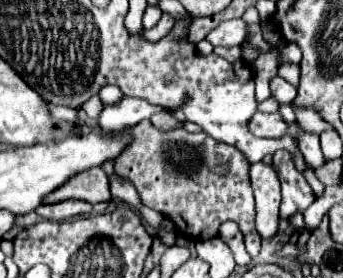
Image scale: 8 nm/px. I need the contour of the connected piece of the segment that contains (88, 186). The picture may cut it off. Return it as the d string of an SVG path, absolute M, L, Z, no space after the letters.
M91 168L91 170L85 170L83 174L75 174L75 178L71 178L71 182L65 182L63 186L59 186L59 190L55 190L55 194L47 194L45 204L63 202L69 198L87 200L91 204L111 200L107 174L101 168Z

